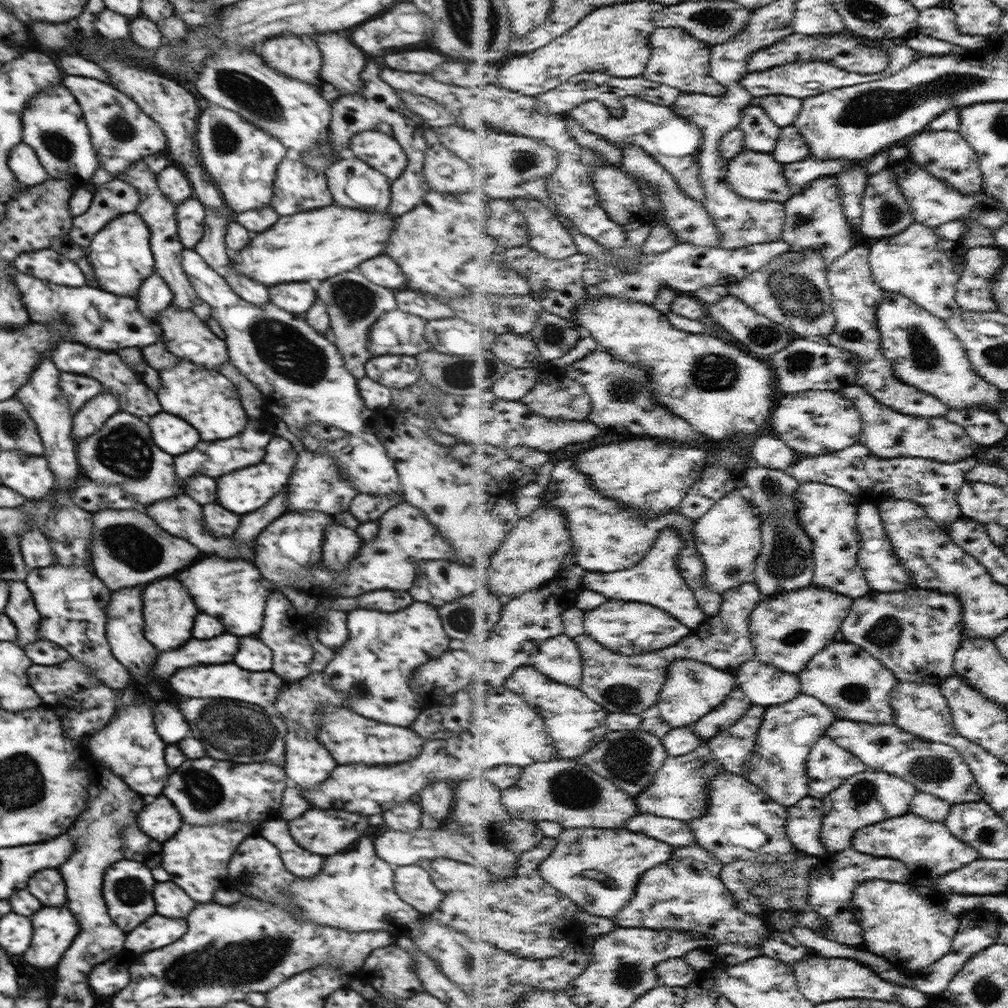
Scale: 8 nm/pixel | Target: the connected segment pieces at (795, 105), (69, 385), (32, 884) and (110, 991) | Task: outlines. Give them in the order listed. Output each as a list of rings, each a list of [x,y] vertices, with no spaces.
[[[770,95],[758,98],[757,104],[761,103],[769,115],[785,129],[797,122],[804,110],[804,101],[796,96]]]
[[[68,372],[60,374],[58,387],[67,400],[71,412],[74,413],[102,392],[102,386],[94,378],[84,378],[78,374],[68,374]]]
[[[58,870],[36,872],[28,880],[28,892],[34,894],[44,906],[62,906],[66,902],[66,886]]]
[[[118,960],[118,968],[106,962],[90,972],[88,982],[94,993],[100,996],[112,996],[130,982],[130,972],[126,970],[125,960]]]

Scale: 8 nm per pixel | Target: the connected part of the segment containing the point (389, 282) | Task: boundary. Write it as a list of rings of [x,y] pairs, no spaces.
[[[376,256],[376,258],[364,260],[358,266],[358,270],[364,278],[384,288],[400,288],[406,284],[406,278],[402,276],[398,264],[388,256]]]

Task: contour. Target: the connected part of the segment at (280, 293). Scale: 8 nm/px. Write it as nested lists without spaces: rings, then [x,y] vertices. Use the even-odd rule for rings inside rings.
[[[298,282],[276,284],[268,287],[270,301],[278,308],[292,314],[304,314],[318,300],[310,284]]]

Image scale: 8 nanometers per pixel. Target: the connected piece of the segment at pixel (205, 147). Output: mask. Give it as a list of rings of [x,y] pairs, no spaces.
[[[206,108],[197,120],[196,149],[199,162],[219,188],[225,203],[237,213],[271,206],[274,198],[274,179],[277,166],[290,152],[277,138],[251,122],[244,120],[237,112],[227,108]]]

